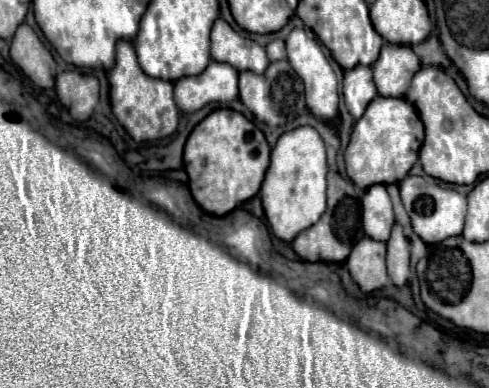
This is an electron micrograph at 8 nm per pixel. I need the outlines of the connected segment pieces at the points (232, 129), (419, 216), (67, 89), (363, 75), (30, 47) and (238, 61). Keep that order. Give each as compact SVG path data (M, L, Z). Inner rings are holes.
M216 109L190 133L184 147L184 169L196 203L214 215L230 213L238 203L260 191L270 161L270 145L264 133L242 113Z
M408 175L406 179L400 181L400 195L402 195L402 203L412 219L412 227L424 243L434 245L434 243L444 241L446 237L462 233L464 215L466 215L466 197L460 195L458 191L440 187L438 183L434 183L428 177Z
M64 71L56 77L56 93L74 119L86 121L98 103L98 79L78 71Z
M356 65L344 71L344 101L354 119L362 117L366 105L376 97L376 85L372 81L372 69Z
M28 23L18 27L10 45L10 57L38 87L54 87L56 61Z
M224 19L214 21L212 27L212 59L230 63L238 71L254 71L262 73L268 65L268 57L264 47L256 41L238 35Z

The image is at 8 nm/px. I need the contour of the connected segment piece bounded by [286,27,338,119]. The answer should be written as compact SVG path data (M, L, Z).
M292 29L288 39L286 39L286 49L288 49L288 61L294 65L294 71L302 77L304 81L304 93L306 93L306 105L308 109L320 117L320 119L334 119L338 113L338 81L336 75L316 39L312 39L304 29Z

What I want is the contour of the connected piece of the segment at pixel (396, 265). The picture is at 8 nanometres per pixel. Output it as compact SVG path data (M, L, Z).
M398 223L394 225L394 229L390 233L386 263L388 263L390 279L394 281L394 285L402 287L410 275L410 243L404 237L402 225L398 225Z

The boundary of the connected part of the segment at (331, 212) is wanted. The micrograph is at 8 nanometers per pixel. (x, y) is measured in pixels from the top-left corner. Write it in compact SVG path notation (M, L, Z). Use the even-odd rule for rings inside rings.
M336 171L328 173L328 209L320 217L316 225L310 229L304 229L298 233L298 237L292 241L294 251L306 259L306 261L344 261L350 255L350 249L364 237L362 223L360 223L360 189L340 177Z

